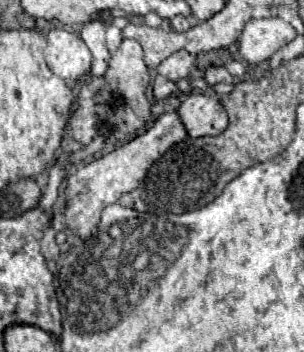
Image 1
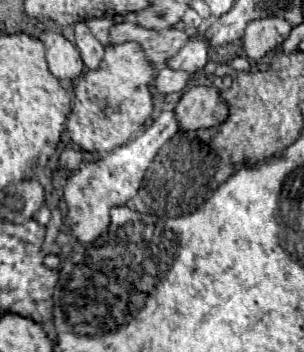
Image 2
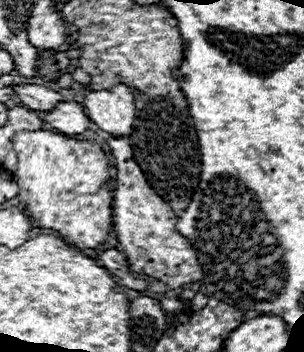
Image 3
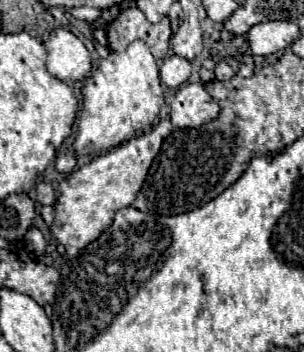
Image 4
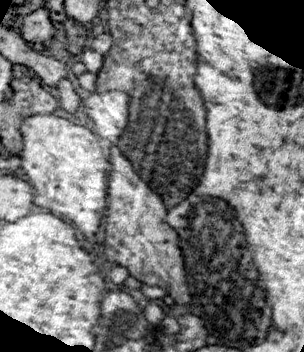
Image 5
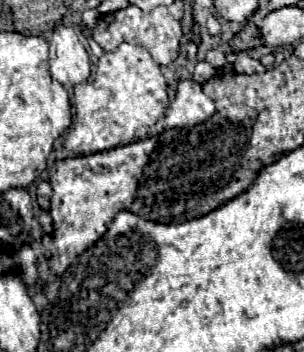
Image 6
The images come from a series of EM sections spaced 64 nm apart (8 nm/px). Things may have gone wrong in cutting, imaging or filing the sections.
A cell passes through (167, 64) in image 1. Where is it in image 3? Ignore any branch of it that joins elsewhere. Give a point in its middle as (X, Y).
(42, 99)

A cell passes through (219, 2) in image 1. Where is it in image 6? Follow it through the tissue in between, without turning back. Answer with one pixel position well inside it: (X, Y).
(235, 6)

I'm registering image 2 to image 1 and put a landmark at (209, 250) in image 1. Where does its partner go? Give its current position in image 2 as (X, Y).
(203, 254)

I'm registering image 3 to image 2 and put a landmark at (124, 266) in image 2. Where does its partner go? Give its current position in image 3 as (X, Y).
(232, 239)

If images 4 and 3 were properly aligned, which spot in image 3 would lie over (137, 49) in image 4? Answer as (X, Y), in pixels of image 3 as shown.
(24, 143)

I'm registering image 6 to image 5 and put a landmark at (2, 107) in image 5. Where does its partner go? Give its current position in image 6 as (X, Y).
(137, 16)

